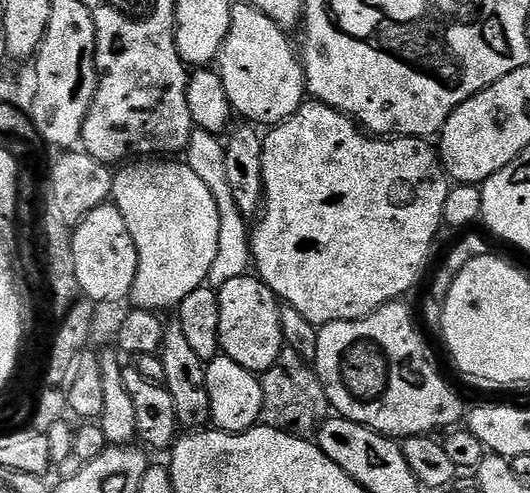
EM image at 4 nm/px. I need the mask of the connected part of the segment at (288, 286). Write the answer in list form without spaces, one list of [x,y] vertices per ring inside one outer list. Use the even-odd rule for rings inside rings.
[[[313,100],[303,101],[294,115],[288,120],[277,123],[274,130],[262,139],[264,152],[264,209],[261,211],[258,223],[249,231],[250,257],[257,277],[262,279],[268,288],[287,307],[295,309],[302,317],[306,317],[314,326],[321,328],[329,322],[340,320],[356,320],[371,314],[373,310],[401,299],[418,282],[426,261],[430,258],[430,249],[434,246],[434,237],[438,229],[443,229],[442,213],[444,200],[448,200],[448,192],[452,185],[451,179],[442,168],[442,159],[430,147],[431,143],[424,138],[399,138],[397,136],[371,136],[353,118],[342,114],[323,102]]]

